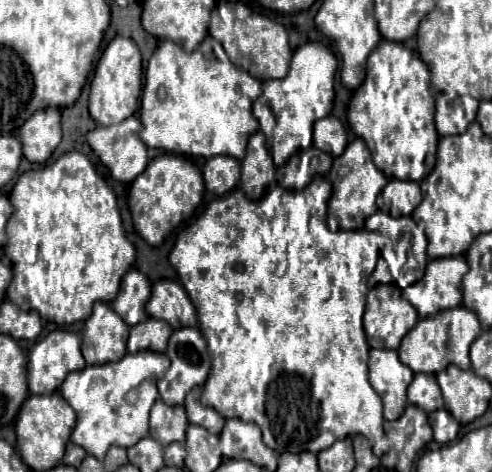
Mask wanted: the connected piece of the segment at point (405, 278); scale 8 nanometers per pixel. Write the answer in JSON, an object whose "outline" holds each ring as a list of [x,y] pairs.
{"outline":[[[377,211],[375,215],[371,215],[367,221],[365,221],[365,229],[371,229],[371,231],[379,231],[385,235],[385,249],[383,249],[383,257],[377,261],[377,267],[371,275],[373,283],[391,283],[395,281],[401,289],[413,285],[415,281],[419,281],[423,275],[425,275],[425,265],[427,265],[427,253],[425,253],[425,247],[427,247],[427,241],[425,241],[425,235],[419,231],[419,227],[413,223],[411,217],[391,217],[383,211]]]}

